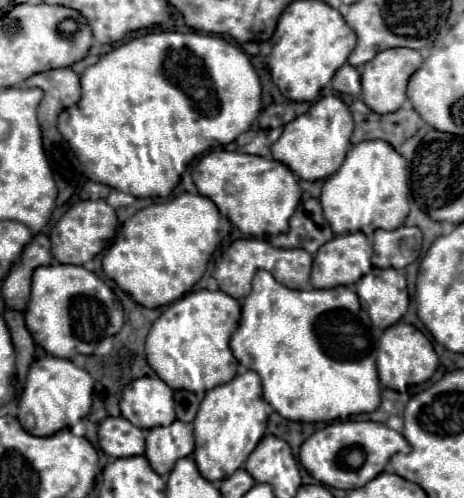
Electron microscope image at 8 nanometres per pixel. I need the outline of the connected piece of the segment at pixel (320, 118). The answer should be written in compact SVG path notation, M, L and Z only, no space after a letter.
M324 97L308 113L290 121L280 139L272 145L272 157L292 169L300 179L318 181L334 175L348 153L350 135L354 131L352 113L340 97Z

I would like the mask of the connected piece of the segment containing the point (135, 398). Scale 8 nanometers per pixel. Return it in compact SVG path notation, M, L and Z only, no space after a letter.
M140 377L122 391L120 411L140 429L168 425L176 419L174 393L158 377Z

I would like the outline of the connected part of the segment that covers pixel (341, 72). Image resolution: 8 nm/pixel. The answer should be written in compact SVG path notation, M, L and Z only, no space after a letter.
M348 63L344 67L340 67L336 71L334 79L332 79L332 87L336 91L340 91L340 93L348 93L348 95L358 97L360 91L362 91L360 89L360 73L358 73L358 69L348 65Z

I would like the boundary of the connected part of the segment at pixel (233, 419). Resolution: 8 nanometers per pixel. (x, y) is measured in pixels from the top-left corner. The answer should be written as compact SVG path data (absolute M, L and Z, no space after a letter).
M254 371L236 375L230 383L214 387L202 399L194 419L194 461L200 475L208 481L222 481L244 465L266 433L268 403L262 399L262 383Z

